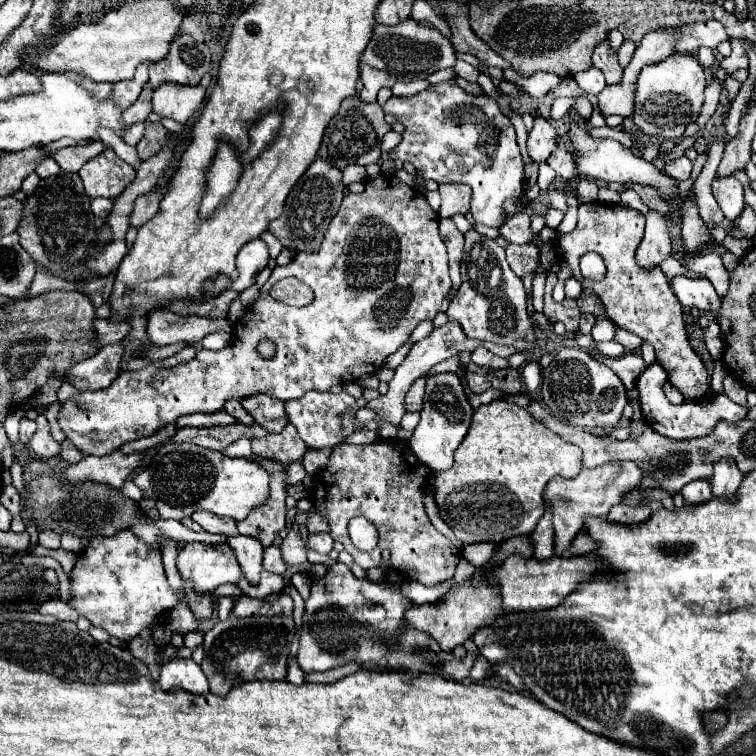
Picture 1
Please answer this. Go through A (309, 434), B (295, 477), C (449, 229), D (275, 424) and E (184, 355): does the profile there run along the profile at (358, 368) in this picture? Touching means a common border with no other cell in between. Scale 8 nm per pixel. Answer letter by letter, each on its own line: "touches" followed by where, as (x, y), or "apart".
A: touches (306, 394)
B: apart
C: touches (440, 235)
D: touches (264, 394)
E: touches (178, 363)

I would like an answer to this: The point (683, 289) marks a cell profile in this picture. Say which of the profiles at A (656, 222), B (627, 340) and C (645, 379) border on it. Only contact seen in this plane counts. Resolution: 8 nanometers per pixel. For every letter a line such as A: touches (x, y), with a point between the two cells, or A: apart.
A: apart
B: apart
C: apart

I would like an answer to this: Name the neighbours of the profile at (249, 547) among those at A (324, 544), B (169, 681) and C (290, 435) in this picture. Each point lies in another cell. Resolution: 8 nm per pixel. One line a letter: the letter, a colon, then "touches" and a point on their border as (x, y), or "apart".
A: apart
B: apart
C: apart

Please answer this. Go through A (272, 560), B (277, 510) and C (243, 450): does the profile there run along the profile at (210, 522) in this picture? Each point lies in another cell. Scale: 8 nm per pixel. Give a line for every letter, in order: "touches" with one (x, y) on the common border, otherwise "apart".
A: apart
B: touches (237, 528)
C: apart

